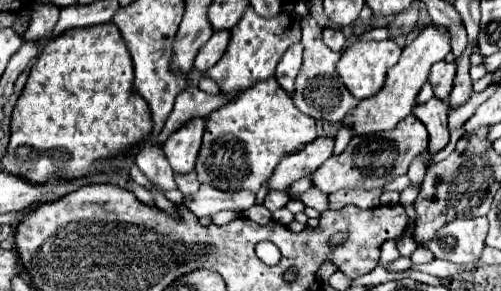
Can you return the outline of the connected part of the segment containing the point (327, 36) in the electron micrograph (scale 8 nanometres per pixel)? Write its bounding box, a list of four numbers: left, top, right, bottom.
[322,27,346,51]

